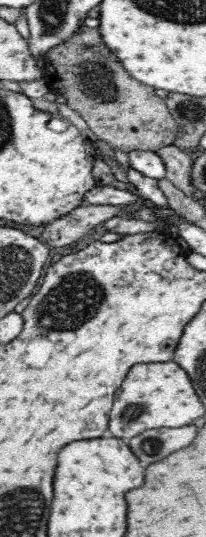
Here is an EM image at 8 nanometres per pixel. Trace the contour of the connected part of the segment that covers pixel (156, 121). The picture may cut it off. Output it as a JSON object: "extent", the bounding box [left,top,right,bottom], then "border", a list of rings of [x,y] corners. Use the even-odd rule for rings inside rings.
{"extent":[43,27,179,153],"border":[[[83,27],[81,32],[69,43],[58,45],[47,52],[48,60],[43,64],[45,82],[49,85],[49,92],[60,92],[68,99],[68,106],[83,117],[89,128],[100,140],[105,140],[117,151],[123,153],[152,151],[166,148],[174,144],[179,135],[178,124],[167,106],[166,99],[155,94],[155,88],[139,83],[138,79],[129,79],[125,67],[117,59],[117,55],[101,37],[98,28]]]}

